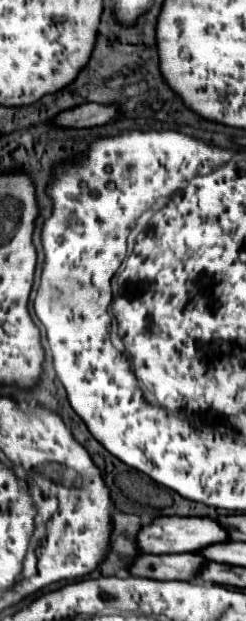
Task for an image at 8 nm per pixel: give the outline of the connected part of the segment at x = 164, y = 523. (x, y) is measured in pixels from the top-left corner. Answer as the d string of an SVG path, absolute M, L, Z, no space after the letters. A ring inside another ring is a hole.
M161 517L153 525L143 527L139 533L139 547L143 553L163 555L163 553L197 553L213 543L229 541L229 533L211 517Z

